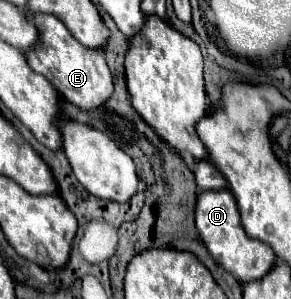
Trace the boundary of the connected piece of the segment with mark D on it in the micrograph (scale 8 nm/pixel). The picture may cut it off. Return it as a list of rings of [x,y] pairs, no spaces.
[[[220,189],[220,191],[202,191],[198,195],[198,205],[196,205],[196,227],[200,233],[202,243],[210,251],[210,255],[224,267],[228,269],[240,283],[248,283],[254,279],[264,277],[272,265],[274,265],[274,251],[260,239],[252,239],[246,235],[240,223],[240,213],[236,199],[230,189]]]

